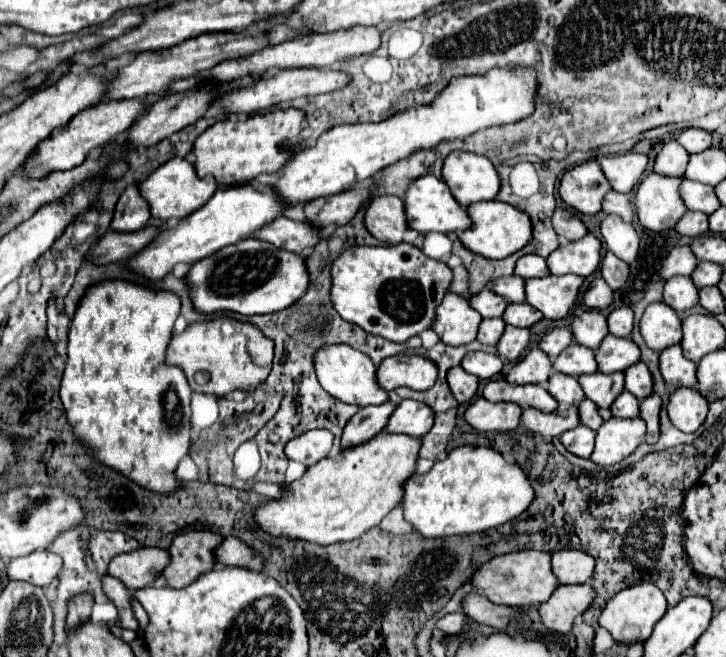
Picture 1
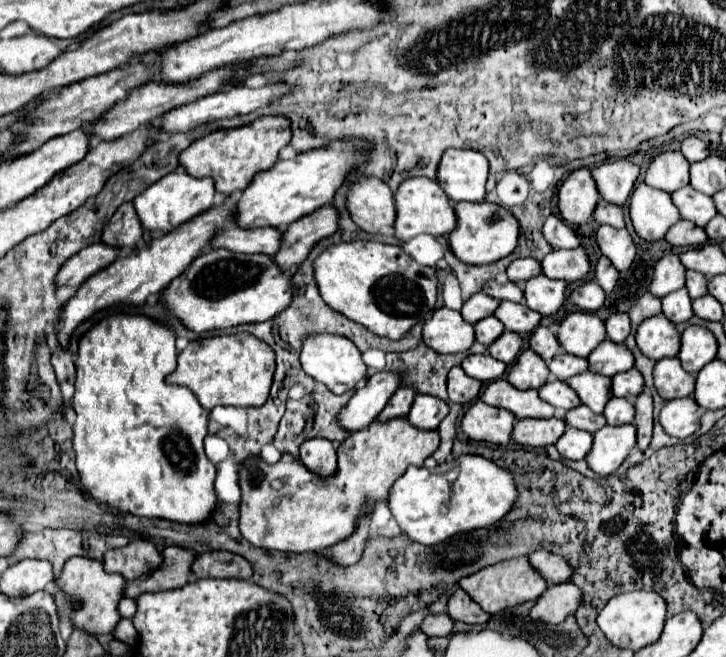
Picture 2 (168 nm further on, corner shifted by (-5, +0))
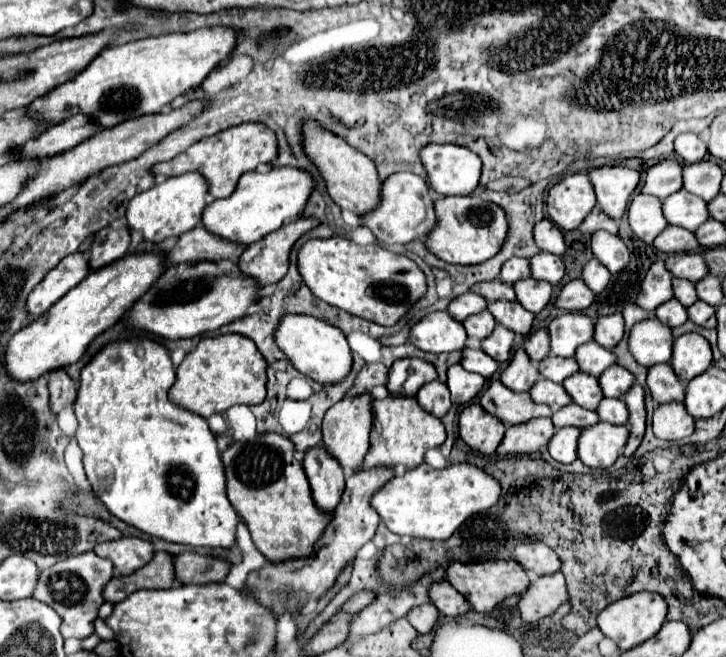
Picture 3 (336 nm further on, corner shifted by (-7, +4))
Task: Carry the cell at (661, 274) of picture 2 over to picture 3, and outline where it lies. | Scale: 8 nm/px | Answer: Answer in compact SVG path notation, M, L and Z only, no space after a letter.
M662 260L654 262L642 280L636 304L646 310L656 310L660 304L668 302L672 298L672 278L674 276L668 272L668 268L664 268Z

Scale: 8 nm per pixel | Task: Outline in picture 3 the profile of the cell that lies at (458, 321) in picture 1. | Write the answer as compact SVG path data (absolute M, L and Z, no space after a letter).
M430 312L410 330L412 344L424 352L454 352L466 346L466 330L448 312Z

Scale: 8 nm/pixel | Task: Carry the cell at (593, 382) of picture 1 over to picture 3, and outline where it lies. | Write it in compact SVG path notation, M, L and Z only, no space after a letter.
M576 372L568 380L564 380L564 388L572 396L572 400L586 410L596 410L600 400L604 398L604 394L600 392L598 378L582 372Z

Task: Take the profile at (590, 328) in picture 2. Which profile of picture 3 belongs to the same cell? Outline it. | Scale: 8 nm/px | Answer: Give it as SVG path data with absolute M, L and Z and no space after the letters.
M566 312L554 318L548 326L550 352L554 356L570 358L580 344L586 344L594 336L594 320L582 312Z

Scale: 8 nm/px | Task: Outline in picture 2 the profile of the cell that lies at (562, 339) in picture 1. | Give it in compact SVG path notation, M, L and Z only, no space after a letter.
M538 326L536 332L532 332L528 344L544 362L550 362L552 356L560 350L556 336L546 326Z

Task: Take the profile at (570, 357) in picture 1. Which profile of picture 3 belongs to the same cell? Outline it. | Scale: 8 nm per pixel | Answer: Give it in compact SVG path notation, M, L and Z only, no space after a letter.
M548 356L538 364L538 370L544 378L562 384L568 376L578 372L578 364L574 358L560 358L560 356Z

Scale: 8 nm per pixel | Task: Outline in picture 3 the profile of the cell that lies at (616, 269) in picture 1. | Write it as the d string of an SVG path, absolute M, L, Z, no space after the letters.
M592 258L586 266L584 266L584 272L582 272L582 278L584 278L584 282L598 294L598 292L602 292L606 286L608 286L608 282L610 282L610 272L608 272L608 268L604 268L604 264L600 264L596 258Z

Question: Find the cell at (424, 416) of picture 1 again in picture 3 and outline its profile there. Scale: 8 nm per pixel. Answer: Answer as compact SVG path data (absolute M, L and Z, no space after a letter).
M438 380L424 384L418 390L416 400L422 406L422 410L426 410L428 414L434 414L436 418L442 418L450 410L450 392L448 392L448 386L438 382Z

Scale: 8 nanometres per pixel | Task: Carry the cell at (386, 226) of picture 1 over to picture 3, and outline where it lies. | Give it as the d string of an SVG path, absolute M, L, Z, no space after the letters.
M306 122L304 132L306 132L304 150L314 160L320 174L324 176L326 186L328 186L328 194L332 196L332 200L342 210L350 210L356 216L364 216L364 214L372 212L372 208L378 208L382 180L380 180L380 176L376 172L374 162L368 156L364 156L362 152L358 152L356 148L352 148L342 138L320 130L314 122Z

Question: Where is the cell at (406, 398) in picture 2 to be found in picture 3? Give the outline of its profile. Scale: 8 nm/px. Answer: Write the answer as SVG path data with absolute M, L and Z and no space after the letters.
M404 358L396 360L390 368L390 380L386 384L392 396L416 396L416 392L436 380L436 370L432 364L420 358Z

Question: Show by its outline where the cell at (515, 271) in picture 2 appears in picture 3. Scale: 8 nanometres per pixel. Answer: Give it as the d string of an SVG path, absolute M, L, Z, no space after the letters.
M512 258L508 262L504 262L502 272L500 272L500 280L506 284L514 284L520 278L528 278L530 274L530 260L528 258Z

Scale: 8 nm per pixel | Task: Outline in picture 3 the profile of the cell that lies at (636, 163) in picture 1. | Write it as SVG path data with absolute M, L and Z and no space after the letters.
M602 166L602 168L592 168L588 176L596 190L598 206L610 218L620 220L632 192L638 186L640 174L626 166Z

